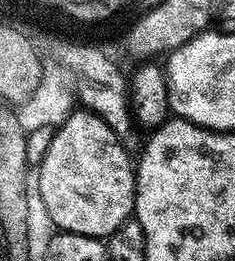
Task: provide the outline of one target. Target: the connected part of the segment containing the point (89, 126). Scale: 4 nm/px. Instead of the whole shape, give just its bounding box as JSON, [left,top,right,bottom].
[38,107,136,239]

